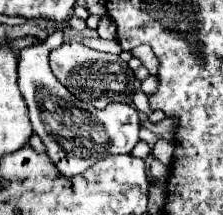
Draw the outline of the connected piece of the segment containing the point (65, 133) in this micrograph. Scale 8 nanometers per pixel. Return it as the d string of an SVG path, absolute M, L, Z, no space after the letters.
M33 45L33 47L25 47L23 53L19 53L19 89L21 95L29 107L29 119L33 125L33 131L41 137L41 141L47 147L47 155L51 157L51 161L55 163L55 167L61 171L61 175L65 177L73 177L77 173L83 173L87 167L91 167L93 163L97 163L99 159L103 159L105 155L121 155L121 153L131 153L131 149L137 145L139 141L139 113L133 105L107 105L105 109L95 109L89 105L77 105L75 95L71 95L61 83L59 79L53 75L51 65L49 65L49 53L51 49L47 45Z

